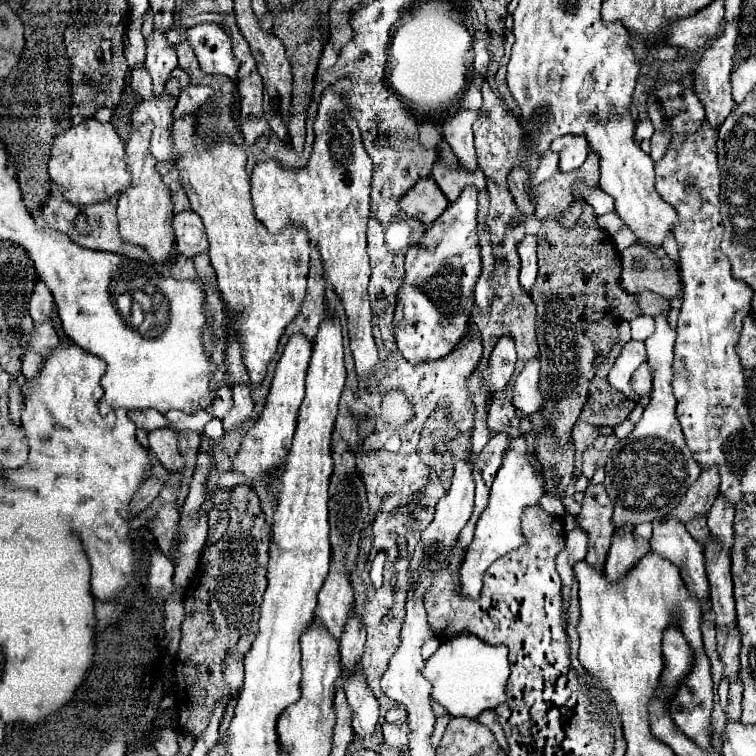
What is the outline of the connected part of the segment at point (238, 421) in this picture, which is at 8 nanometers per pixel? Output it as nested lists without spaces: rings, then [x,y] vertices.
[[[236,384],[232,388],[232,392],[234,392],[234,408],[222,420],[224,422],[224,430],[240,428],[252,416],[252,410],[254,410],[254,402],[250,398],[250,388],[248,386]]]

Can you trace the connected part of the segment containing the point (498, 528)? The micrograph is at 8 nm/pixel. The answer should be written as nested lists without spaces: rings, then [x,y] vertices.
[[[518,436],[512,438],[510,446],[506,448],[502,466],[496,472],[496,478],[492,482],[490,488],[490,496],[488,496],[488,506],[486,510],[480,514],[478,522],[476,522],[476,532],[474,532],[474,542],[468,546],[466,554],[464,554],[464,562],[460,566],[460,592],[474,600],[480,598],[480,588],[482,588],[482,576],[486,572],[486,568],[496,562],[500,556],[508,554],[510,550],[516,550],[524,544],[524,536],[520,532],[520,518],[522,512],[530,506],[536,506],[540,496],[544,494],[544,480],[542,480],[542,472],[538,466],[532,464],[532,454],[528,450],[526,438]]]

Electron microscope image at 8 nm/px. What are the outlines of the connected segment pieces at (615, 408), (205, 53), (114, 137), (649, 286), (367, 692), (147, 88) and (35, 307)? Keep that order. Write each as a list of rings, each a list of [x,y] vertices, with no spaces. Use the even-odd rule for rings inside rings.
[[[622,322],[618,344],[610,350],[608,358],[596,370],[596,376],[590,382],[590,396],[588,396],[588,402],[584,404],[580,420],[588,422],[592,426],[616,426],[616,424],[624,422],[628,418],[628,414],[634,410],[636,400],[628,400],[620,390],[612,388],[606,380],[606,374],[614,366],[624,344],[631,339],[629,322]]]
[[[216,22],[196,24],[188,28],[186,32],[178,32],[171,29],[166,33],[171,45],[183,39],[190,40],[196,52],[196,58],[200,62],[200,68],[208,74],[224,74],[232,80],[238,76],[238,60],[232,54],[232,44],[224,28]]]
[[[88,118],[64,134],[58,134],[48,162],[48,174],[50,180],[58,184],[62,196],[74,206],[112,200],[130,186],[124,144],[112,124],[100,124],[96,118]]]
[[[632,244],[620,252],[622,256],[622,278],[620,286],[626,292],[650,290],[664,298],[674,298],[680,292],[680,278],[670,258],[658,260],[646,246]]]
[[[356,670],[356,674],[352,674],[344,684],[342,684],[348,704],[352,708],[352,728],[354,734],[360,740],[366,740],[380,718],[380,708],[378,708],[378,700],[374,698],[372,690],[366,686],[364,674],[362,670]]]
[[[144,64],[132,70],[132,90],[140,96],[140,98],[150,98],[152,96],[152,78],[146,72]]]
[[[38,282],[34,286],[30,300],[30,316],[34,322],[46,322],[52,318],[52,310],[54,310],[52,292],[48,290],[48,286],[44,286],[44,282]]]

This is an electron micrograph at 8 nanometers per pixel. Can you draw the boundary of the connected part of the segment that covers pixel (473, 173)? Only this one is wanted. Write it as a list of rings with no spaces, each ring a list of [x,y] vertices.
[[[436,160],[432,168],[432,176],[450,202],[454,202],[460,196],[462,188],[468,184],[476,186],[478,190],[486,188],[486,176],[480,168],[476,170],[464,170],[464,166],[452,168],[452,166],[446,166],[442,160]]]

